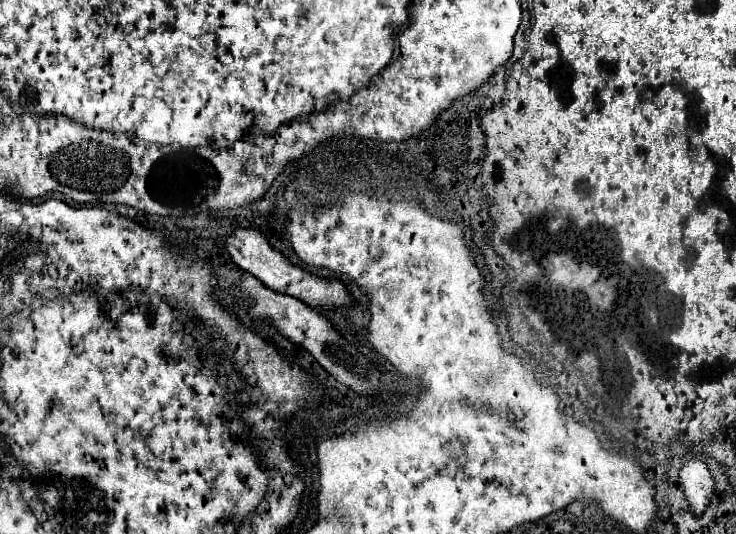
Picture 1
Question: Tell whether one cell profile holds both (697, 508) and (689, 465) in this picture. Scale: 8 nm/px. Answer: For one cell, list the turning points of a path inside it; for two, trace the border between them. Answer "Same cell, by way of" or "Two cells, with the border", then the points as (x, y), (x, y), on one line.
Same cell, by way of (692, 487)

